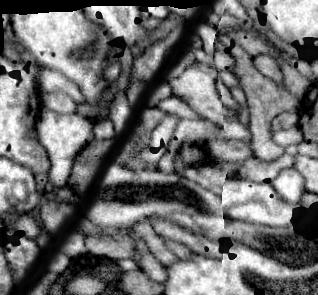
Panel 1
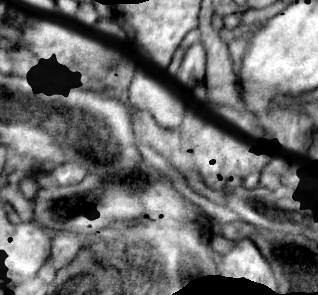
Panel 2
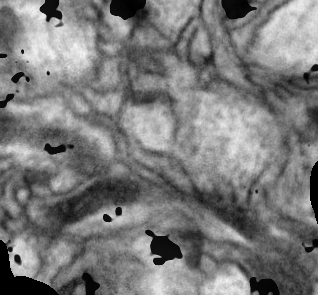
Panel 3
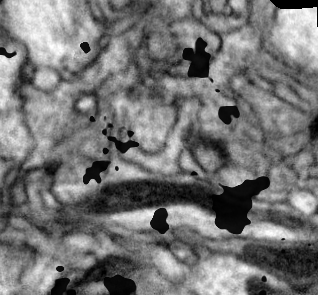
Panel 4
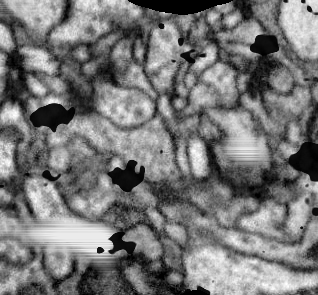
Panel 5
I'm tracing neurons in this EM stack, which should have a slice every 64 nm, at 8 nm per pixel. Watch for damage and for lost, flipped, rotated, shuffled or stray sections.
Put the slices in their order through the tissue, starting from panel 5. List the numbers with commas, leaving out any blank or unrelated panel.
5, 1, 4, 3, 2

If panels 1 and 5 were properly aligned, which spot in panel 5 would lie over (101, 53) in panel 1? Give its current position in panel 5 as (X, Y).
(83, 32)

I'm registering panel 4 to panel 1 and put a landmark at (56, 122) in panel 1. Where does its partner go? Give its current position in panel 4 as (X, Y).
(40, 101)

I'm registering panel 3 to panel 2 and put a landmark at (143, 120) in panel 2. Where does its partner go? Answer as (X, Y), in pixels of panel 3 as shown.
(129, 143)

